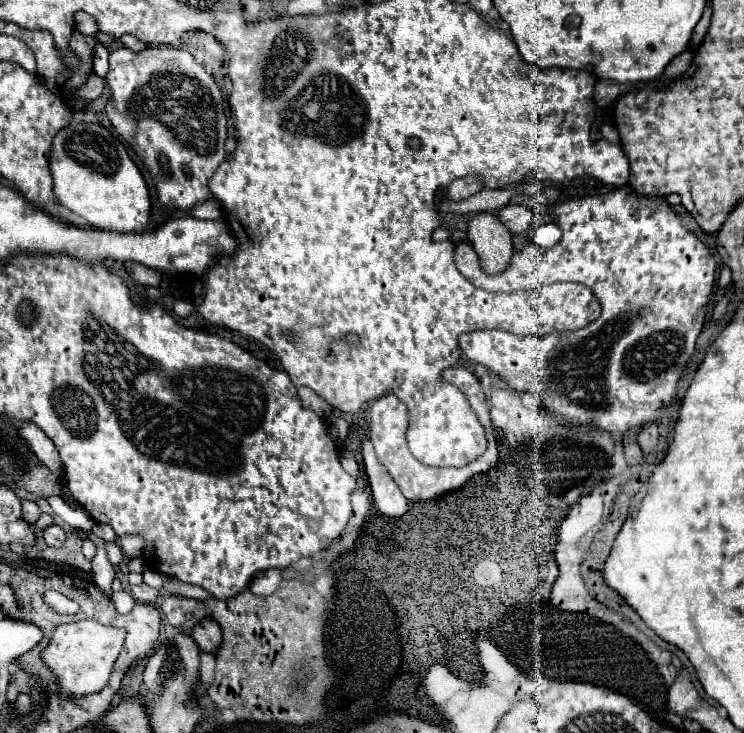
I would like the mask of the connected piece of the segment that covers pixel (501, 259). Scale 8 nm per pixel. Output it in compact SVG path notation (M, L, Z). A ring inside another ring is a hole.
M474 214L468 222L468 238L488 274L498 274L508 266L514 252L512 234L496 214Z

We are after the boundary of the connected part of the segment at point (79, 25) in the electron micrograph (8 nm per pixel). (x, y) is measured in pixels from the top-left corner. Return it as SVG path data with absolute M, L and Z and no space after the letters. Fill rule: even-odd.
M78 12L74 18L76 18L76 30L80 30L82 34L96 36L100 32L96 26L96 20L92 16L88 16L86 12Z

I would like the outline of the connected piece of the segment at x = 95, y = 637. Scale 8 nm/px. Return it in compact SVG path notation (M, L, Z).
M92 620L58 626L48 646L42 650L42 660L56 678L60 696L66 700L80 700L82 696L100 692L112 674L112 666L120 654L122 642L124 630L104 626Z

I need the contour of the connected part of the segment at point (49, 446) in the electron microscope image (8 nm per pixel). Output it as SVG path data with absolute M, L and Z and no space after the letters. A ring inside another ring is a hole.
M24 420L24 424L20 424L18 432L20 432L22 438L28 438L28 444L32 446L32 452L44 462L44 466L48 466L52 470L52 474L64 476L62 462L60 462L56 446L52 444L52 440L34 422Z

